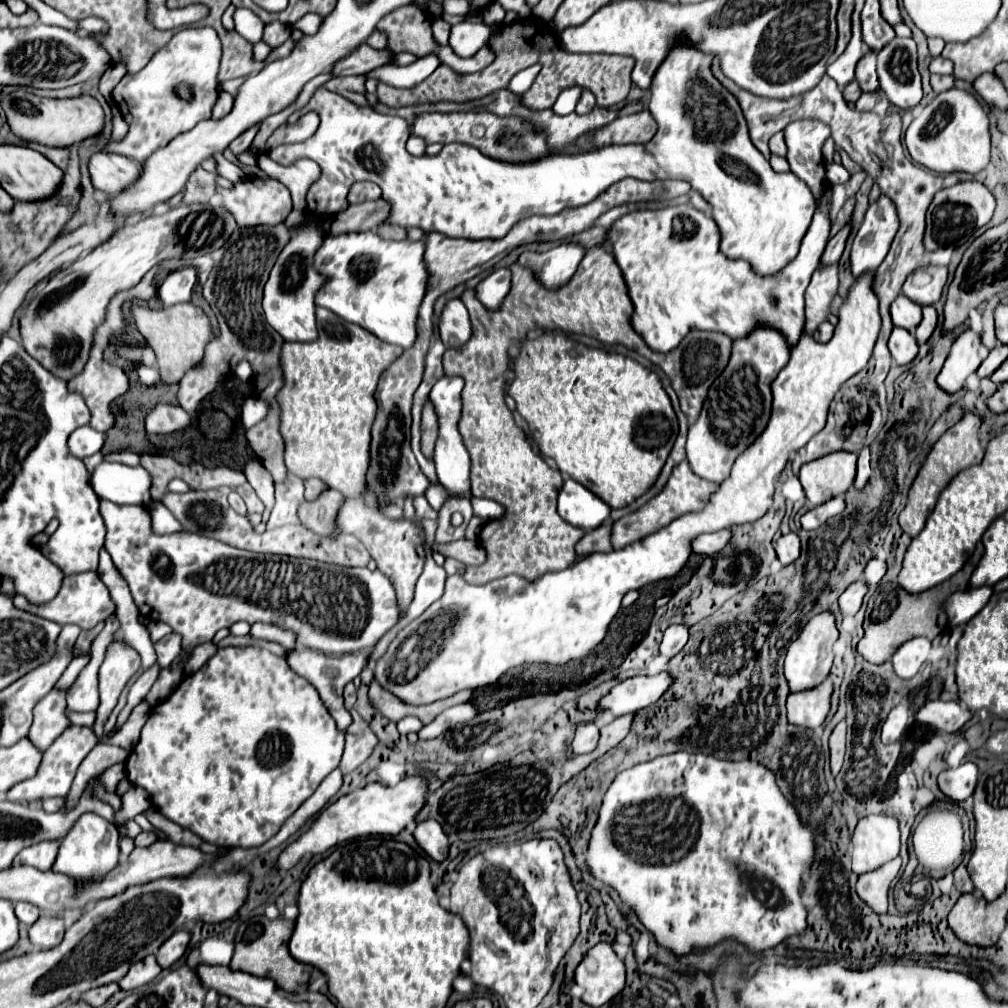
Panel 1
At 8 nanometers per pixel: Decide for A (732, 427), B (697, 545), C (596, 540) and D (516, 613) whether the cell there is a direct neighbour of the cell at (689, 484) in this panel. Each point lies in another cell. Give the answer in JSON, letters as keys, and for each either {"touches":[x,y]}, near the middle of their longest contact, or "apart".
{"A":{"touches":[700,477]},"B":"apart","C":{"touches":[611,536]},"D":{"touches":[670,521]}}

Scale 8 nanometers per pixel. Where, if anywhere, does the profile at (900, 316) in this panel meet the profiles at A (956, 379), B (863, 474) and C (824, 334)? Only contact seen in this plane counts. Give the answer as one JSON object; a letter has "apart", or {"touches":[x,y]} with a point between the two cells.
{"A":"apart","B":"apart","C":"apart"}

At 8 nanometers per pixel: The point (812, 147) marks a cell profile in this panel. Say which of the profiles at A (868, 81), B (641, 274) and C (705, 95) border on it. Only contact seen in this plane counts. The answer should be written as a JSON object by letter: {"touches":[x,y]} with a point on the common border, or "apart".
{"A":"apart","B":{"touches":[822,193]},"C":{"touches":[804,184]}}

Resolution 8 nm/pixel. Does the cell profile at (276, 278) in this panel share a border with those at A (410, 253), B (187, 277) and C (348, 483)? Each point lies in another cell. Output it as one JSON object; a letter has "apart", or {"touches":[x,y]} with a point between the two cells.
{"A":{"touches":[319,270]},"B":"apart","C":{"touches":[318,331]}}

